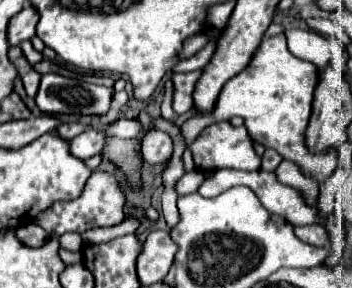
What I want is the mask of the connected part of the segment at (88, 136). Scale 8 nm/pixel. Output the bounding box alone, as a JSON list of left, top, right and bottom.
[69,130,105,160]

